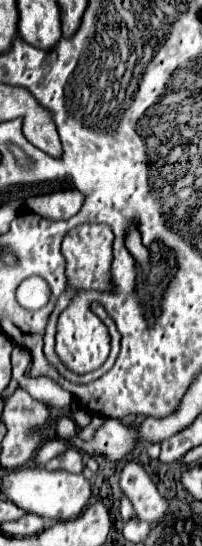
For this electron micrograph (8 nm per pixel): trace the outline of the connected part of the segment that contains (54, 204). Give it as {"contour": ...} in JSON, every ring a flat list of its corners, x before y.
{"contour":[[58,190,42,196,28,198,30,210,52,220,66,220,74,216,84,204,84,194,80,190]]}

